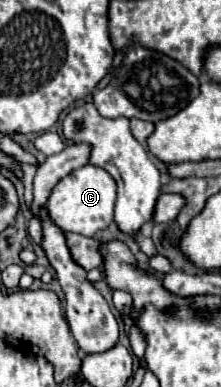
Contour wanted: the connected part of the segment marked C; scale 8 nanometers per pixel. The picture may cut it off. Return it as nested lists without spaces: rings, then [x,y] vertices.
[[[89,163],[75,169],[55,185],[47,201],[47,211],[49,211],[49,217],[55,221],[55,225],[59,225],[63,231],[95,237],[99,231],[103,231],[113,223],[115,197],[117,197],[115,179],[105,169]]]

